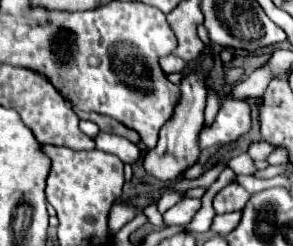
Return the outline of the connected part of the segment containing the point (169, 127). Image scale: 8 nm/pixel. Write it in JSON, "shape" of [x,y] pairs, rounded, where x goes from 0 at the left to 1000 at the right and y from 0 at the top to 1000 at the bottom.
{"shape":[[[648,297],[621,337],[614,337],[614,411],[594,443],[594,467],[580,492],[567,492],[546,524],[546,565],[526,606],[505,606],[491,630],[491,687],[519,720],[560,744],[601,736],[642,679],[676,663],[683,638],[683,573],[676,541],[689,533],[696,500],[696,427],[703,427],[703,362],[689,346],[689,297]]]}

